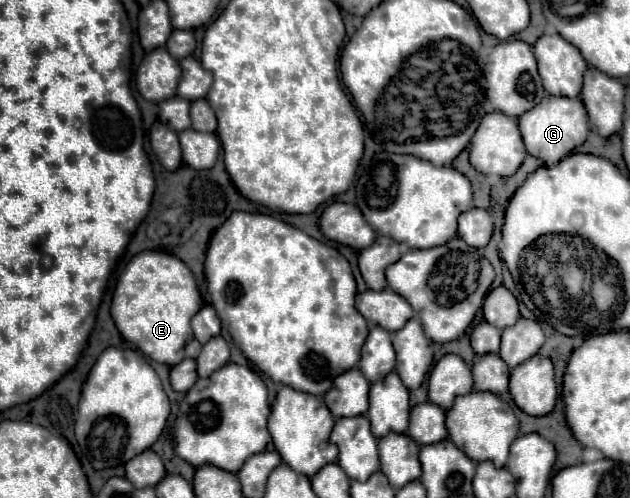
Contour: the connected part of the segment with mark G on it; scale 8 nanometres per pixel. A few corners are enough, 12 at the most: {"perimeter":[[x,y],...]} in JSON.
{"perimeter":[[546,96],[518,126],[528,154],[558,164],[590,134],[580,98]]}

